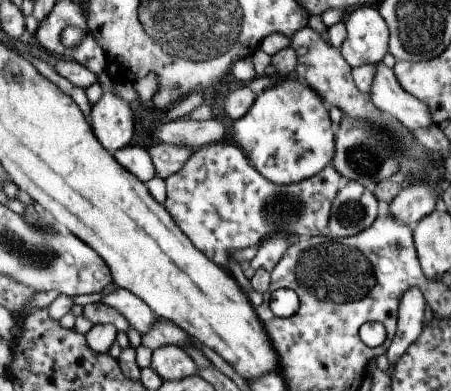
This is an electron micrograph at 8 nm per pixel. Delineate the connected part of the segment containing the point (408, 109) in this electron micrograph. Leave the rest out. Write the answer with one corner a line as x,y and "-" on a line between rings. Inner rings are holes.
378,62
374,64
374,76
370,82
369,100
383,114
397,122
403,129
416,130
432,125
430,112
414,96
398,85
392,68

